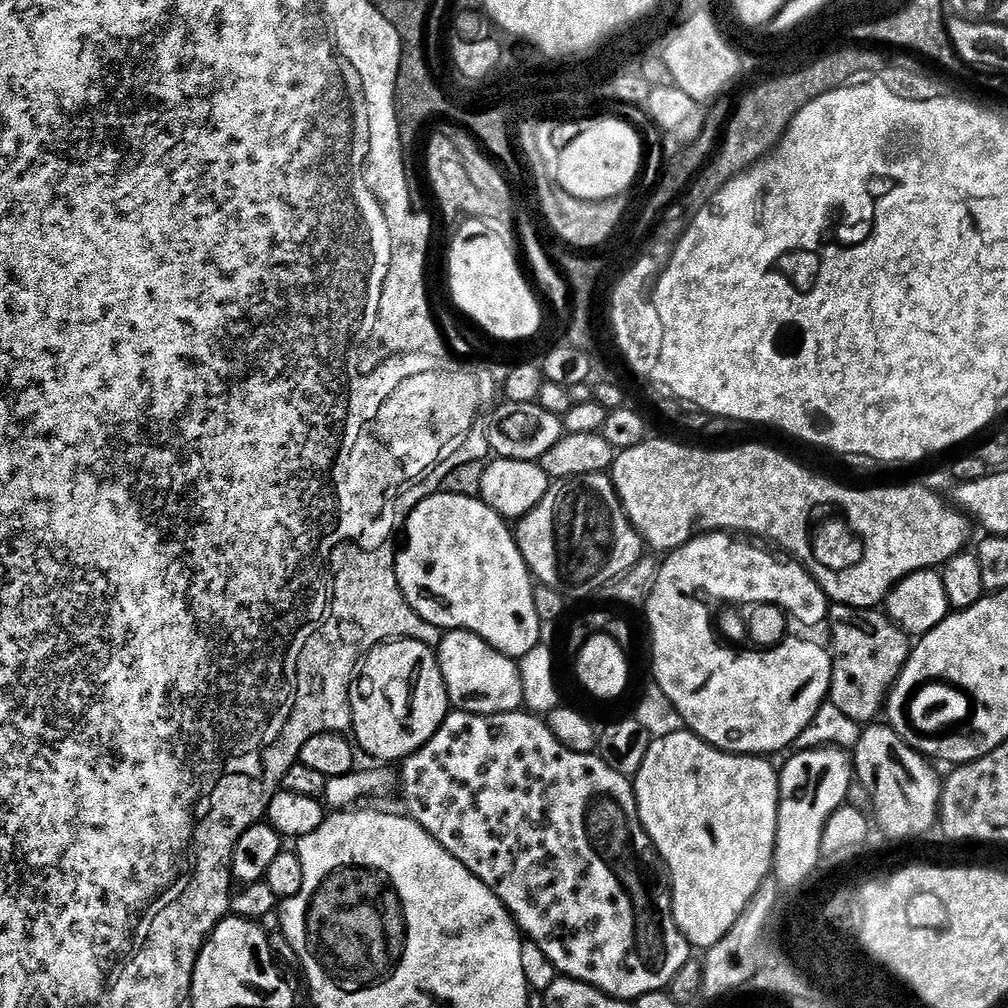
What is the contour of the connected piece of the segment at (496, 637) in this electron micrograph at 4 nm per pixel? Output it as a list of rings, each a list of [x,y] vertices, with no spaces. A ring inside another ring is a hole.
[[[438,491],[433,496],[427,496],[422,502],[418,502],[416,509],[408,515],[402,529],[402,536],[403,540],[405,536],[404,544],[402,540],[402,547],[396,553],[398,582],[406,602],[410,602],[410,606],[420,615],[421,620],[430,622],[434,627],[441,630],[473,632],[474,635],[482,637],[494,650],[498,650],[502,654],[513,658],[530,654],[530,650],[534,650],[541,643],[540,629],[542,629],[542,623],[540,621],[540,605],[535,602],[537,589],[532,586],[532,584],[534,585],[532,571],[528,569],[528,564],[524,561],[520,544],[515,538],[509,521],[499,516],[489,504],[485,504],[483,500],[474,496],[464,496],[462,492]]]

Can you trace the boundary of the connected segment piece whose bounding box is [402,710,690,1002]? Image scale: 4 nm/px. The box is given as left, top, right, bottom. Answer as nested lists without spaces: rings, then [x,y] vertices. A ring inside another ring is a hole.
[[[452,710],[434,738],[430,738],[430,742],[426,742],[426,746],[419,748],[412,756],[406,757],[402,761],[402,768],[408,772],[416,772],[416,789],[412,792],[412,801],[408,804],[409,810],[407,809],[411,819],[421,824],[444,849],[458,858],[458,862],[462,862],[462,866],[466,866],[466,870],[473,872],[507,906],[517,928],[529,941],[532,939],[540,947],[541,954],[560,971],[557,973],[561,977],[593,984],[597,990],[607,996],[614,996],[617,1000],[636,1002],[641,996],[651,992],[665,991],[669,987],[667,984],[687,966],[690,945],[676,925],[672,913],[670,877],[660,859],[660,853],[652,845],[644,823],[640,821],[633,781],[612,770],[599,755],[575,752],[562,746],[562,742],[558,742],[558,738],[554,738],[554,734],[548,729],[547,723],[539,715],[527,710],[496,712],[492,716]]]

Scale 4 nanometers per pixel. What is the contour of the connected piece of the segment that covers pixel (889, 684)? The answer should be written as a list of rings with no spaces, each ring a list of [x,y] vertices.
[[[843,606],[837,607],[836,612],[836,621],[832,624],[832,644],[830,640],[830,651],[832,653],[832,690],[830,693],[830,701],[834,706],[838,706],[847,718],[850,718],[856,724],[861,726],[868,726],[873,723],[872,720],[876,715],[883,713],[886,708],[886,701],[892,691],[892,687],[896,684],[896,679],[902,674],[902,670],[906,666],[908,661],[908,653],[910,651],[910,636],[909,633],[905,632],[904,629],[900,628],[893,622],[892,617],[885,614],[880,610],[873,610],[870,608],[846,608]]]

